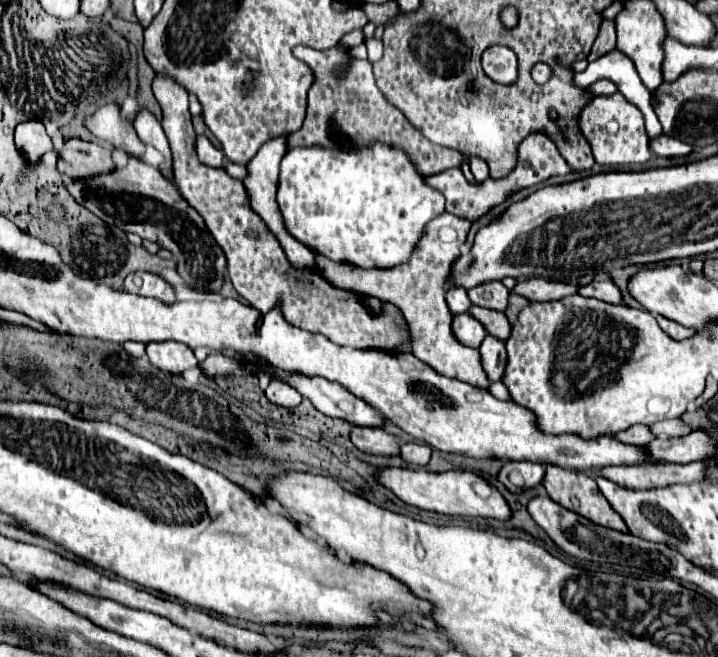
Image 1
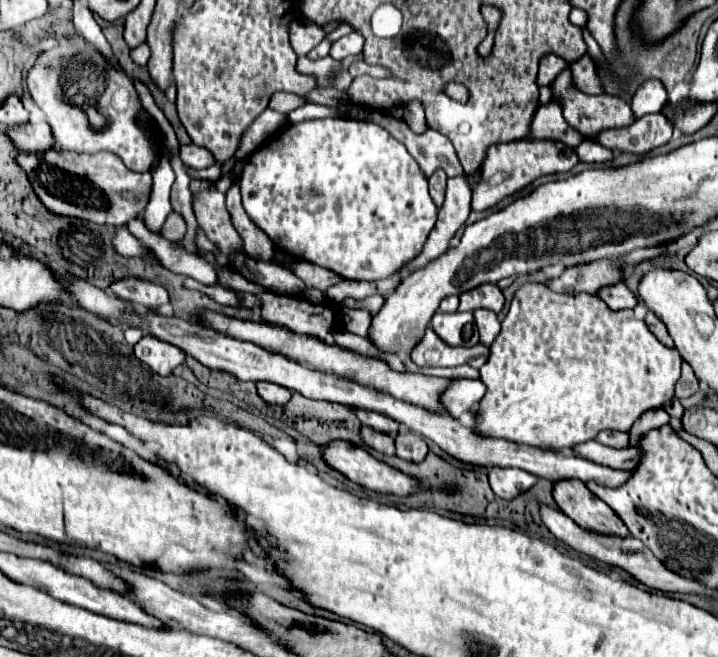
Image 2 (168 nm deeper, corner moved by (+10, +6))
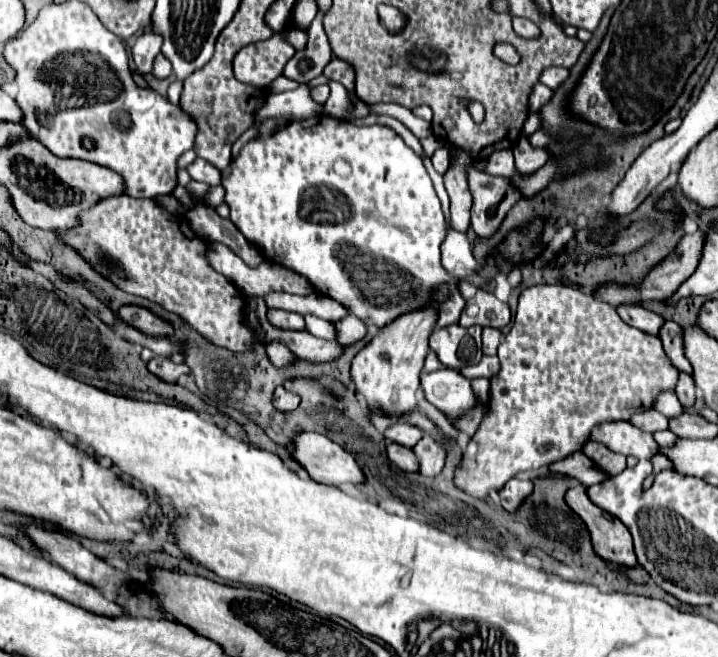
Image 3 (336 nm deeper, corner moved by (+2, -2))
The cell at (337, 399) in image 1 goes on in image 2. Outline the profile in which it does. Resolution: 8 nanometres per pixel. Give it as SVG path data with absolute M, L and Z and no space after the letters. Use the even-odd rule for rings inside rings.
M352 409L352 411L356 413L356 417L366 427L372 427L376 431L382 431L386 435L398 435L398 431L400 431L400 423L396 423L394 419L390 419L386 415L380 415L376 411L364 411L364 409Z

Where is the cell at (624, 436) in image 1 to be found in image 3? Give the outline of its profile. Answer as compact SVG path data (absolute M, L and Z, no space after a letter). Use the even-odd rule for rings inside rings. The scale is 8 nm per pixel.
M590 441L590 443L586 443L584 449L586 449L584 453L586 453L602 471L608 471L610 475L618 475L620 471L626 469L626 457L620 455L620 453L610 451L604 443Z

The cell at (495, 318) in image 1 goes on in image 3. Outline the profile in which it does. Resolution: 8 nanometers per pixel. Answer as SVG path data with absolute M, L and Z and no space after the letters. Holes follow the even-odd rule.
M484 327L484 333L482 333L482 351L484 351L484 355L496 355L500 339L502 339L502 333L498 329Z

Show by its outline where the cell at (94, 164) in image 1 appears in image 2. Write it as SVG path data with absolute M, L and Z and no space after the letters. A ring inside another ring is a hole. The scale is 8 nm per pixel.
M22 123L6 127L6 137L20 151L46 151L52 145L52 131L46 123Z

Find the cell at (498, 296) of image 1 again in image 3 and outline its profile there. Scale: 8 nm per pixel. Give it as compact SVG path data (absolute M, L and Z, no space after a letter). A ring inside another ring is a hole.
M476 291L474 297L466 301L466 309L462 311L460 325L462 327L496 327L502 329L510 323L510 307L508 303L496 299L494 293Z

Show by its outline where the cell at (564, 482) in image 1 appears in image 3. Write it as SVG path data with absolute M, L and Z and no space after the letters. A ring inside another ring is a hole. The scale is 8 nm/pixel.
M576 483L574 487L570 487L566 491L566 503L586 523L592 537L594 553L598 557L626 567L636 565L636 553L630 531L624 527L624 523L620 523L620 519L596 507L588 499L584 485Z

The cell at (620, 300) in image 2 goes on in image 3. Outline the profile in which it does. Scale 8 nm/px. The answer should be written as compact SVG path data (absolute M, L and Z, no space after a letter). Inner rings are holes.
M620 305L620 307L616 307L616 311L624 323L630 323L632 327L638 327L652 335L658 335L658 331L664 323L664 319L660 315L644 309L642 305Z

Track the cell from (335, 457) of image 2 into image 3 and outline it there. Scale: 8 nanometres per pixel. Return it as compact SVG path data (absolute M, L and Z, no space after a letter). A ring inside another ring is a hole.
M300 433L294 443L294 459L308 471L314 481L336 487L342 483L366 483L366 475L362 473L356 459L326 435Z

